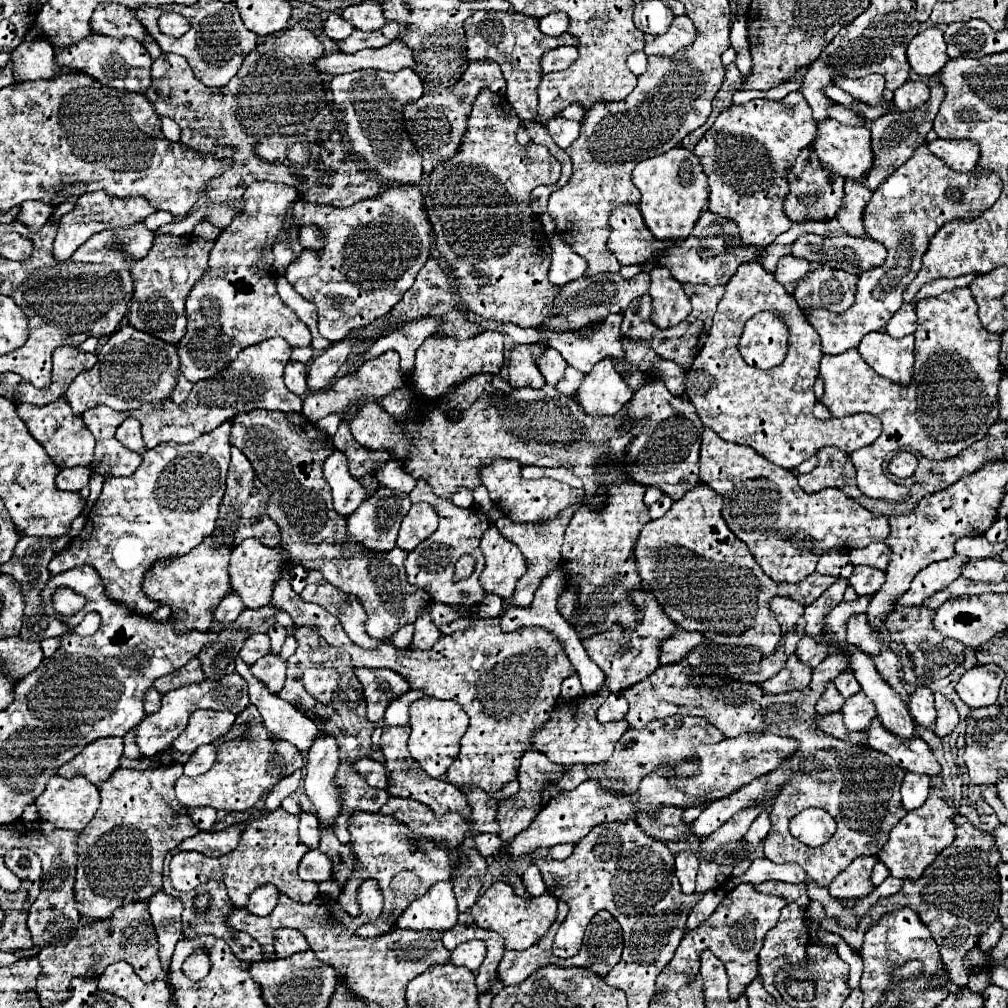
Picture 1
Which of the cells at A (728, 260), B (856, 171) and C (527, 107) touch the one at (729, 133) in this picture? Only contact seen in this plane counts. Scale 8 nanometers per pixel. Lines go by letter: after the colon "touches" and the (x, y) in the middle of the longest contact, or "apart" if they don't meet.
A: touches (738, 229)
B: touches (816, 133)
C: apart

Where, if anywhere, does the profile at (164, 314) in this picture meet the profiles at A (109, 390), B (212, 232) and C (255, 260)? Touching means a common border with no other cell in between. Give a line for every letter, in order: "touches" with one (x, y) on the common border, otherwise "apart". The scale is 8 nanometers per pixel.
A: touches (152, 335)
B: touches (202, 238)
C: touches (191, 289)

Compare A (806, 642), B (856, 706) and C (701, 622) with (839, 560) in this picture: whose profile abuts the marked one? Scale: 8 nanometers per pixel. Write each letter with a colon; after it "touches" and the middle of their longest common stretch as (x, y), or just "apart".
A: apart
B: apart
C: touches (825, 574)

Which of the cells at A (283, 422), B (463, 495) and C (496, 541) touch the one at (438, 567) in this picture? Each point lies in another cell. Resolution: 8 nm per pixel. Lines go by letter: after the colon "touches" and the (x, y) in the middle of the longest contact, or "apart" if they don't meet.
A: touches (413, 583)
B: touches (459, 505)
C: touches (483, 558)

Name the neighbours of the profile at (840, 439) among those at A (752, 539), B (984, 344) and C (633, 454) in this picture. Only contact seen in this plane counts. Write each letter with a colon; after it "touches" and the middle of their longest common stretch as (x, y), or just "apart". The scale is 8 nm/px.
A: touches (750, 447)
B: touches (866, 413)
C: touches (695, 410)

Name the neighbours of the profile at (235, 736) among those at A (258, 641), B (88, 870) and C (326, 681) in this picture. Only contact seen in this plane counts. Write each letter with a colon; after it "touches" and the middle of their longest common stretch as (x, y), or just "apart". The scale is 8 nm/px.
A: apart
B: touches (176, 796)
C: apart

